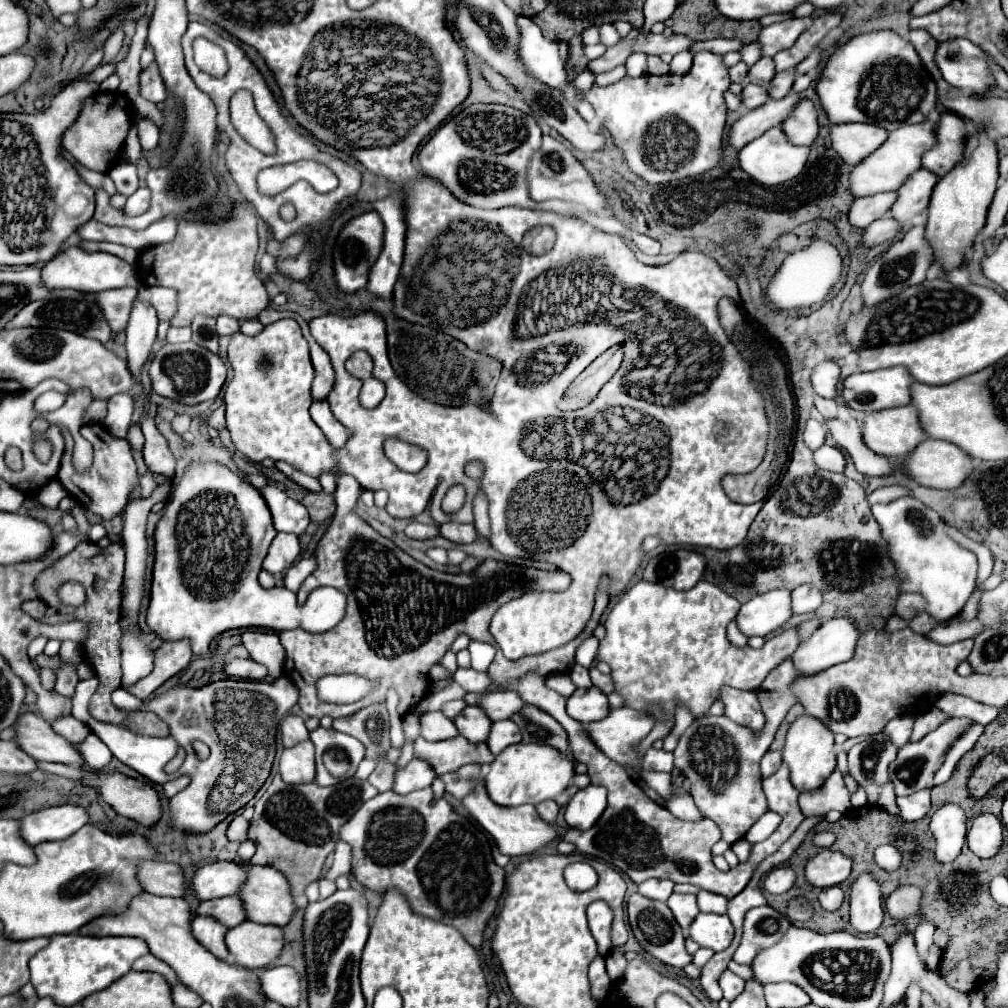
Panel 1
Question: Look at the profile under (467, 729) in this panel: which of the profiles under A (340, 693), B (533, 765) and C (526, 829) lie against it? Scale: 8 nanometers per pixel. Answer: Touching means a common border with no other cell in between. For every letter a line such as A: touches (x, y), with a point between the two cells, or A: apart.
A: apart
B: apart
C: apart

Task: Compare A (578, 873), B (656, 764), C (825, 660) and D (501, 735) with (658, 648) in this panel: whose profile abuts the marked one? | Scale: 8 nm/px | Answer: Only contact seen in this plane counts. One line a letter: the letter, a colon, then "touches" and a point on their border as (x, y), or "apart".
A: apart
B: touches (646, 751)
C: touches (794, 650)
D: apart

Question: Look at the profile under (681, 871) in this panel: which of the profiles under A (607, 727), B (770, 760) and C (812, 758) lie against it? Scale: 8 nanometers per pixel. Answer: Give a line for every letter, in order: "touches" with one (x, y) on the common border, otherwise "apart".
A: touches (600, 749)
B: touches (772, 773)
C: touches (789, 778)

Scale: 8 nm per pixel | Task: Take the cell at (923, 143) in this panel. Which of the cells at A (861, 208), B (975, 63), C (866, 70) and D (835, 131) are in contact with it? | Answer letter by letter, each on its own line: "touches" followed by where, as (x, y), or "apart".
A: touches (874, 194)
B: apart
C: touches (908, 123)
D: touches (871, 152)

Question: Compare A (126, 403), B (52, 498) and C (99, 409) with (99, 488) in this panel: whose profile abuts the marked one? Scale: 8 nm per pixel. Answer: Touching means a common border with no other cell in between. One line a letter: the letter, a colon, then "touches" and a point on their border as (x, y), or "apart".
A: touches (111, 432)
B: touches (61, 485)
C: touches (93, 422)

